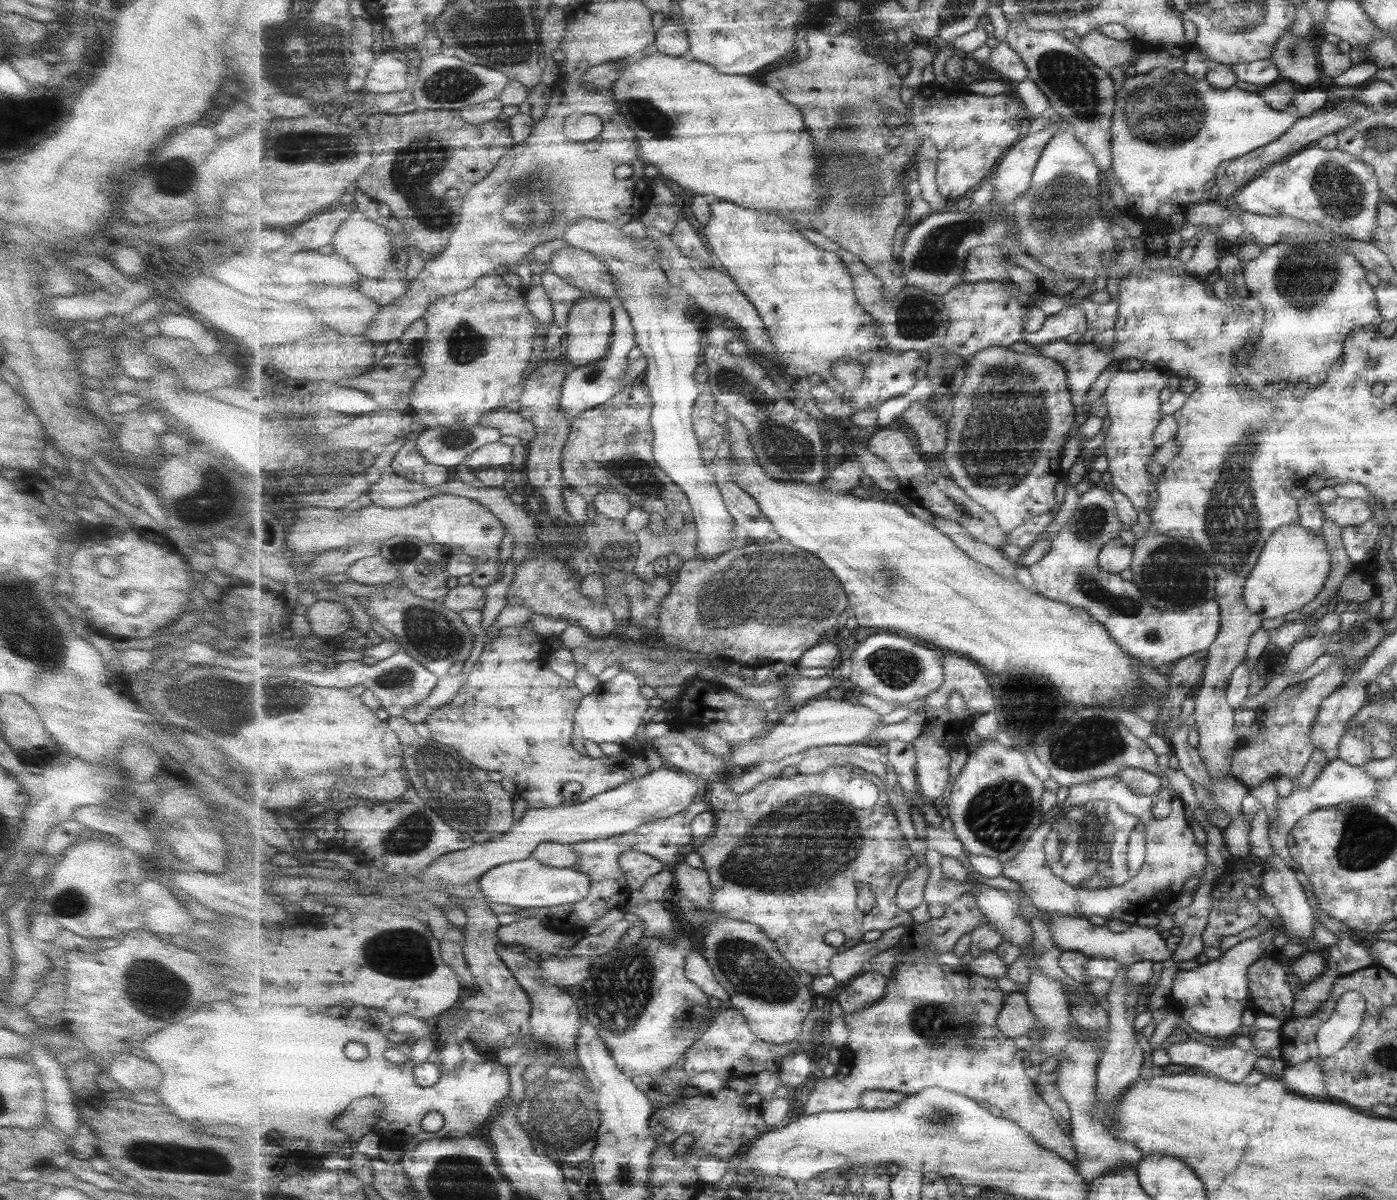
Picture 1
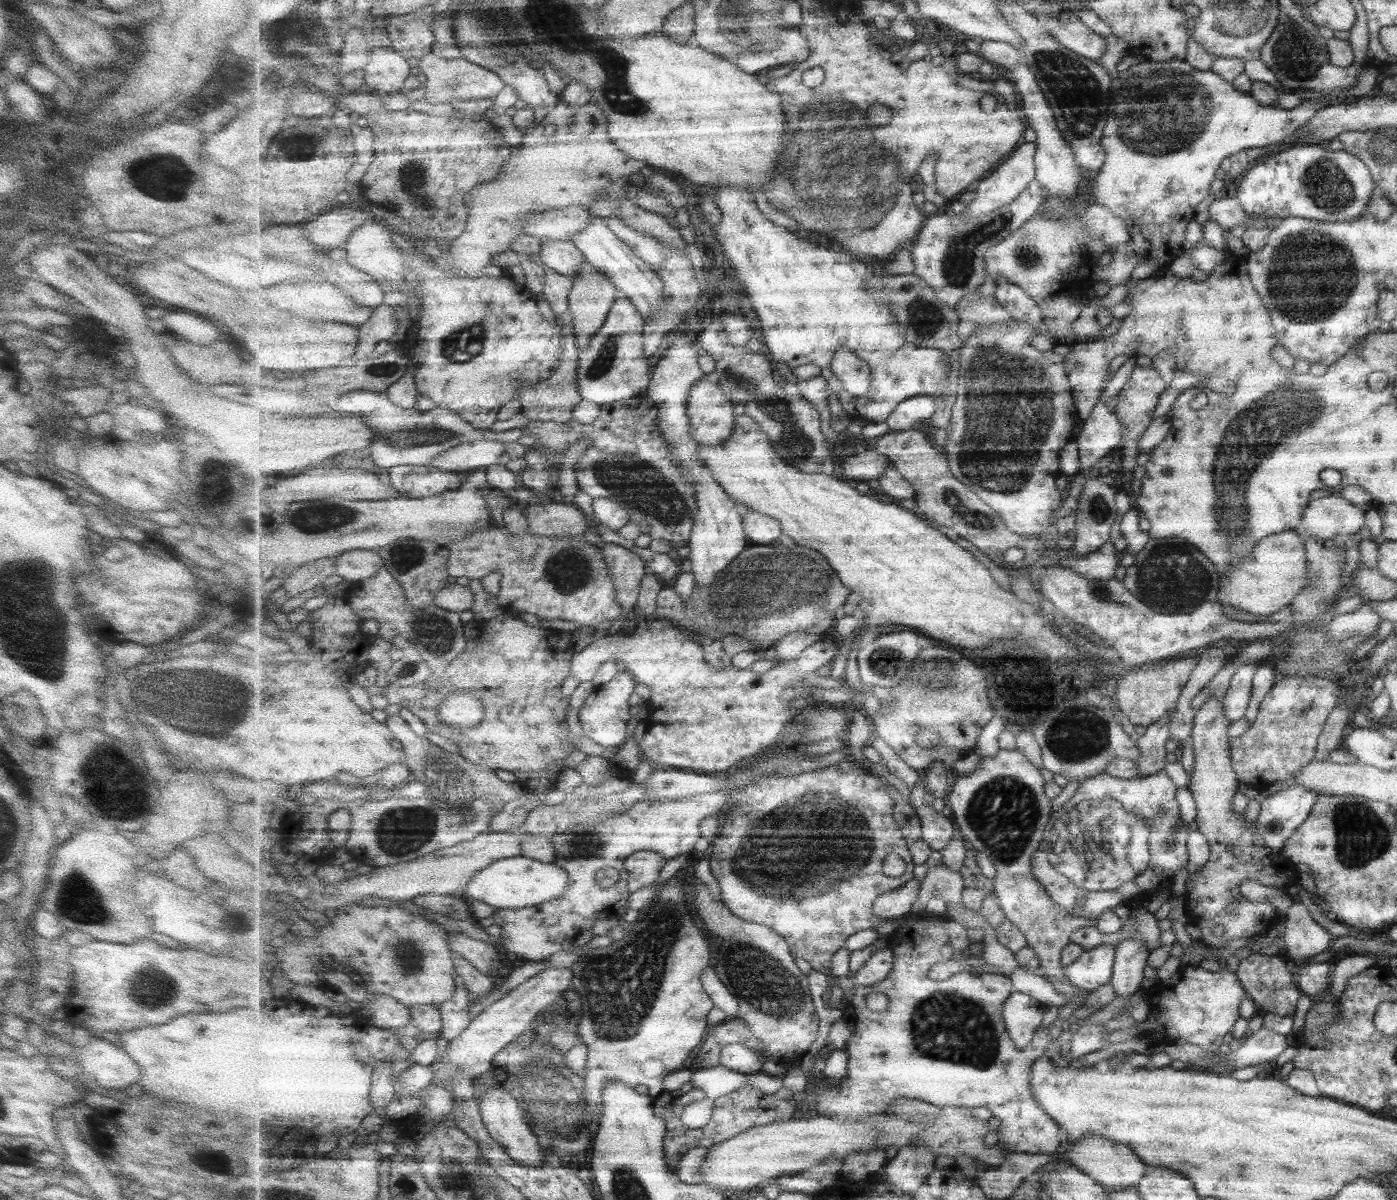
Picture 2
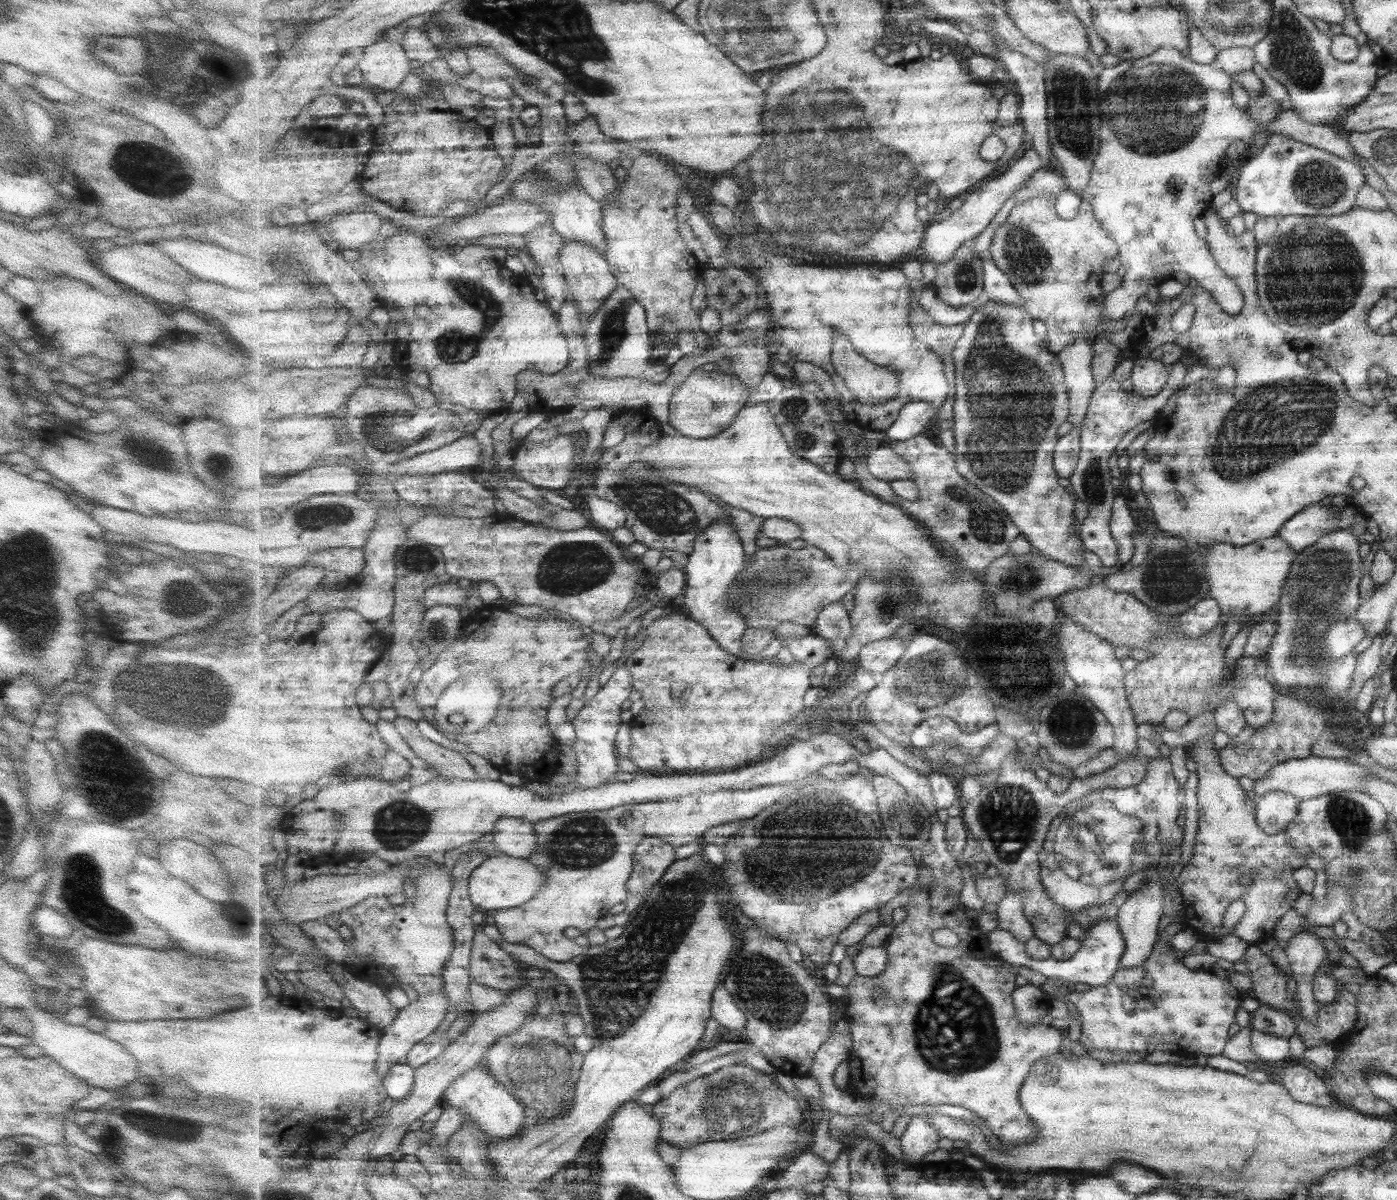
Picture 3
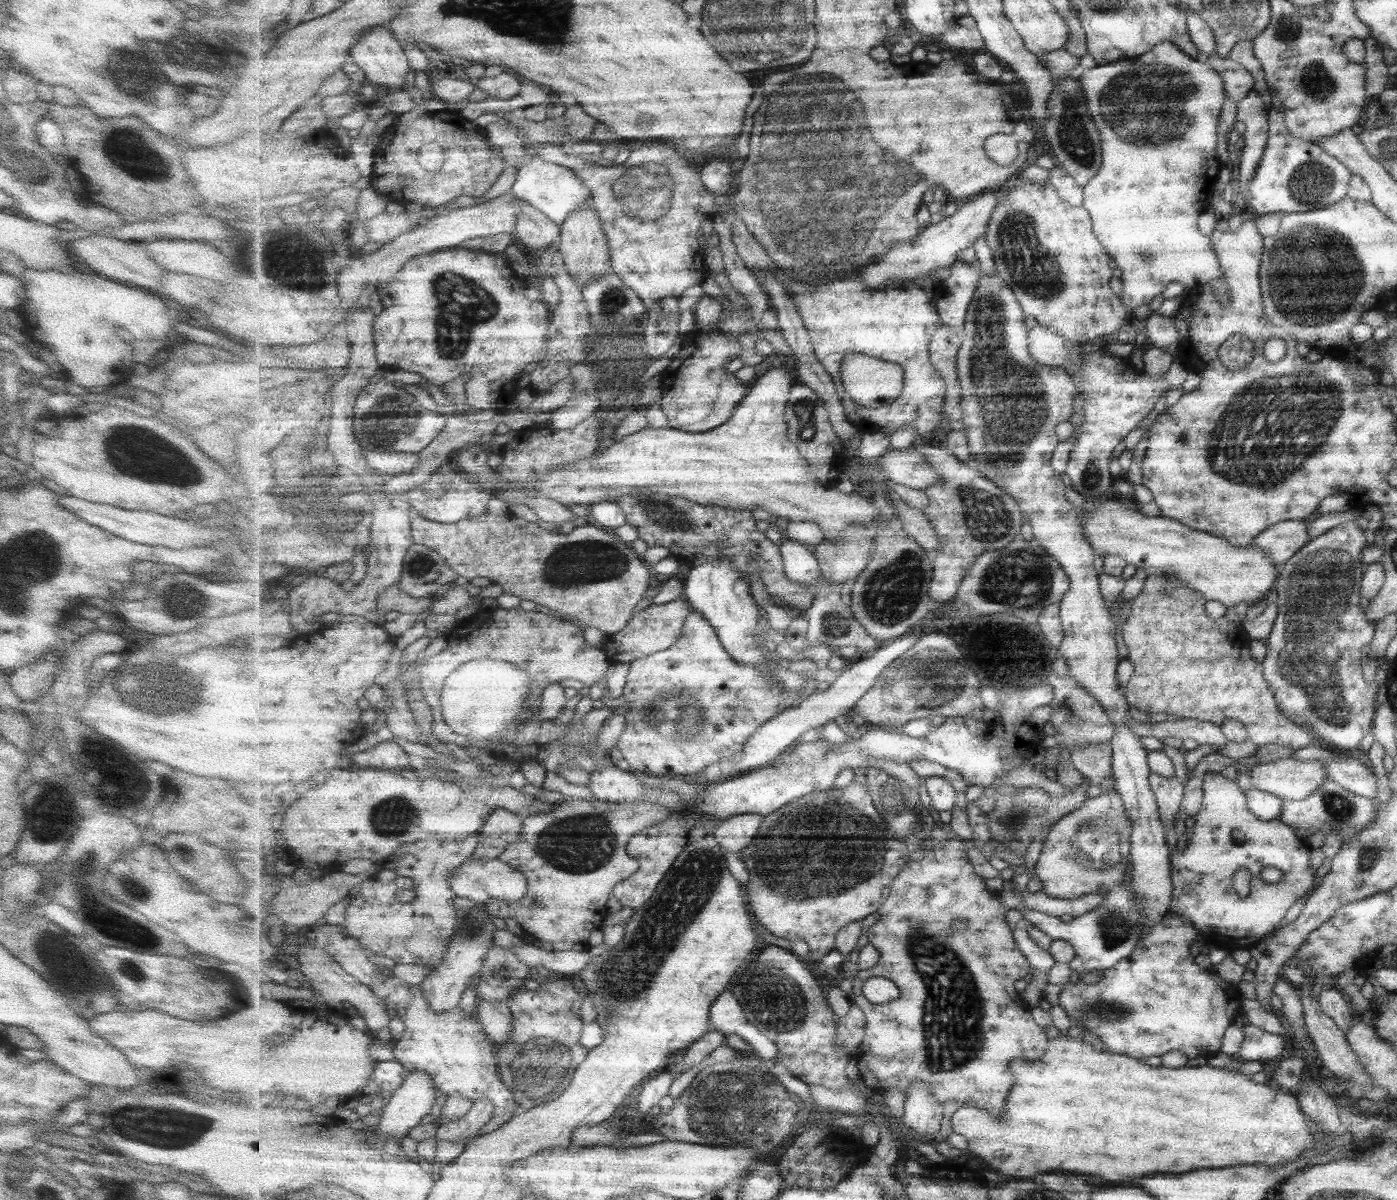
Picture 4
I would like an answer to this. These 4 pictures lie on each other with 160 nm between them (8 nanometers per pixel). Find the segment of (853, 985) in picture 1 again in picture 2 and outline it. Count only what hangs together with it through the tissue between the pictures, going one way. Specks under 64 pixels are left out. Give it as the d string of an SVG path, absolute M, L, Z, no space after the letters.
M890 947L871 955L853 978L855 986L873 986L883 982L893 970L895 951Z

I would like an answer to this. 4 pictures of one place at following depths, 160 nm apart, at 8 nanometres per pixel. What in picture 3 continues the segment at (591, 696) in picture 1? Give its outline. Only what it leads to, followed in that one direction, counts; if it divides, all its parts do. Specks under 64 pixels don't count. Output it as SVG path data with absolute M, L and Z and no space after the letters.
M625 665L617 669L617 673L611 677L605 686L601 686L597 694L588 701L578 712L572 723L576 728L577 740L572 746L575 757L578 760L578 772L572 778L568 787L574 786L583 789L597 788L609 782L609 778L613 778L617 769L617 747L615 747L615 738L617 738L617 730L623 724L621 718L621 706L623 702L627 702L627 698L631 696L634 686L631 674Z

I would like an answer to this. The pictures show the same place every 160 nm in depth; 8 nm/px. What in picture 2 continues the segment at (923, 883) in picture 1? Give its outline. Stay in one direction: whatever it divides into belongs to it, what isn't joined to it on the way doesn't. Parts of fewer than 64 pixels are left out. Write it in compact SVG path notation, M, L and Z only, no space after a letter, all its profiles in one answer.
M912 879L902 888L883 894L875 900L873 914L882 919L897 920L899 917L910 917L913 905L919 899L921 882Z

